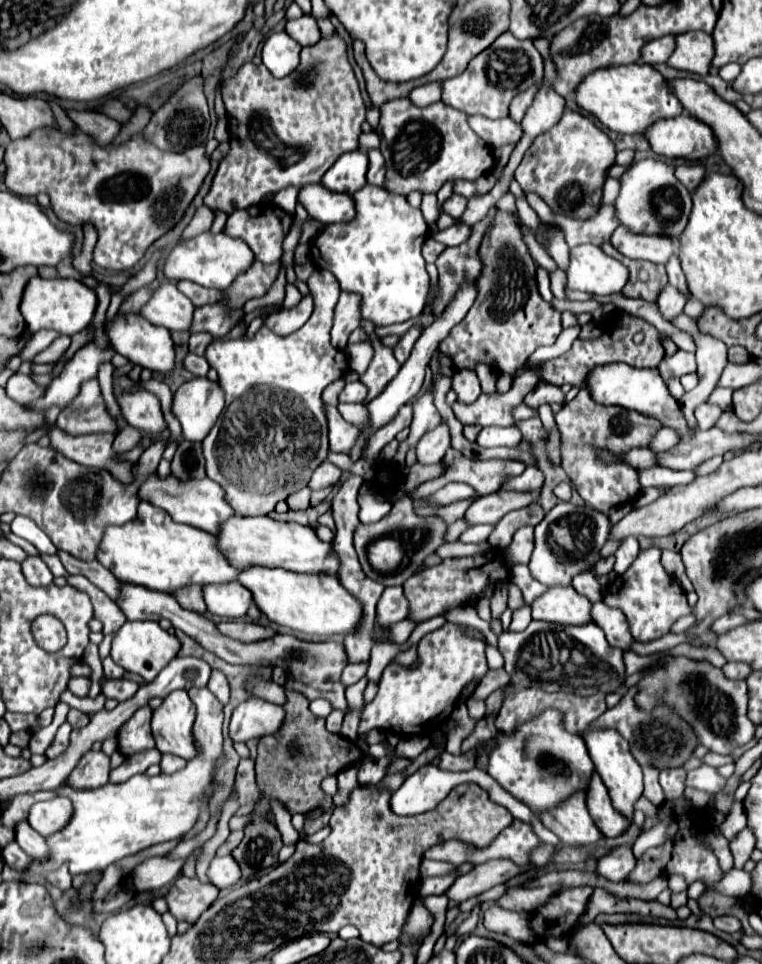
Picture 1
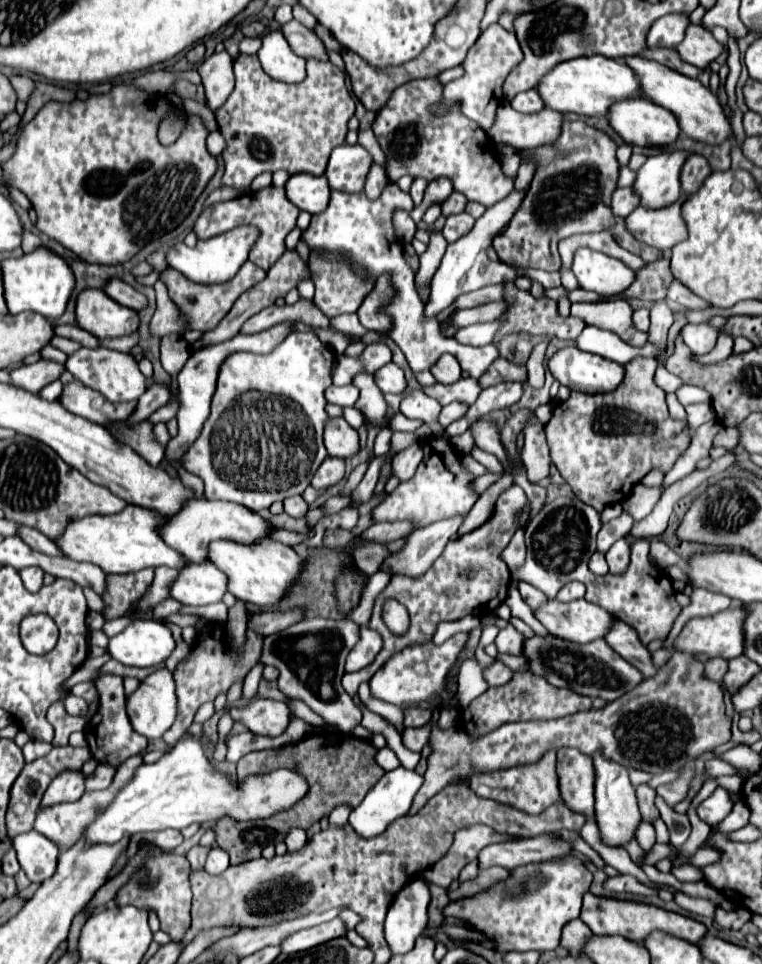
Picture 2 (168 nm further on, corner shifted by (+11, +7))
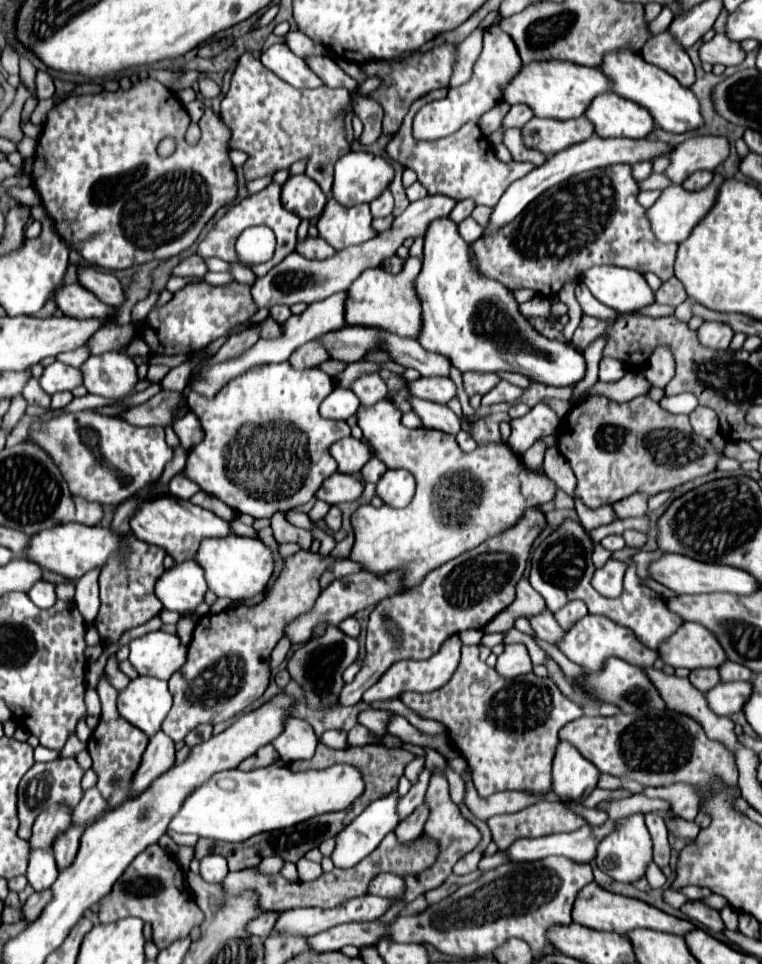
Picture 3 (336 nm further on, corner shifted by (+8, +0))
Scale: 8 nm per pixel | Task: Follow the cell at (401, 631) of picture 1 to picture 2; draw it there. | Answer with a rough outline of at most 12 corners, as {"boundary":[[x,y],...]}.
{"boundary":[[360,627],[360,641],[346,659],[346,671],[360,671],[374,661],[382,639]]}

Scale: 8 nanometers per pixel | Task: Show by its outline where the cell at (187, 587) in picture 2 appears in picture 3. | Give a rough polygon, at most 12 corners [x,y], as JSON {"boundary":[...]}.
{"boundary":[[195,560],[165,570],[155,586],[167,610],[193,622],[207,580]]}

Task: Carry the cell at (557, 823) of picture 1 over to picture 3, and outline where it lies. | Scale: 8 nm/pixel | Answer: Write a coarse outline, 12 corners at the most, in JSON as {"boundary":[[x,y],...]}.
{"boundary":[[463,646],[447,686],[403,702],[449,728],[481,798],[551,792],[583,716],[549,678]]}

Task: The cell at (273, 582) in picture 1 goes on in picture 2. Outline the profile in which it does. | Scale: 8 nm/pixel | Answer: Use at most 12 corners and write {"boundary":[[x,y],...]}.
{"boundary":[[212,541],[228,591],[274,605],[302,571],[278,541]]}

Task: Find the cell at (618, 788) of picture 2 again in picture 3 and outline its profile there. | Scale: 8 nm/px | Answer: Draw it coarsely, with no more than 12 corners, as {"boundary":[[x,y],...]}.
{"boundary":[[643,814],[615,820],[597,846],[597,866],[635,882],[651,862]]}

